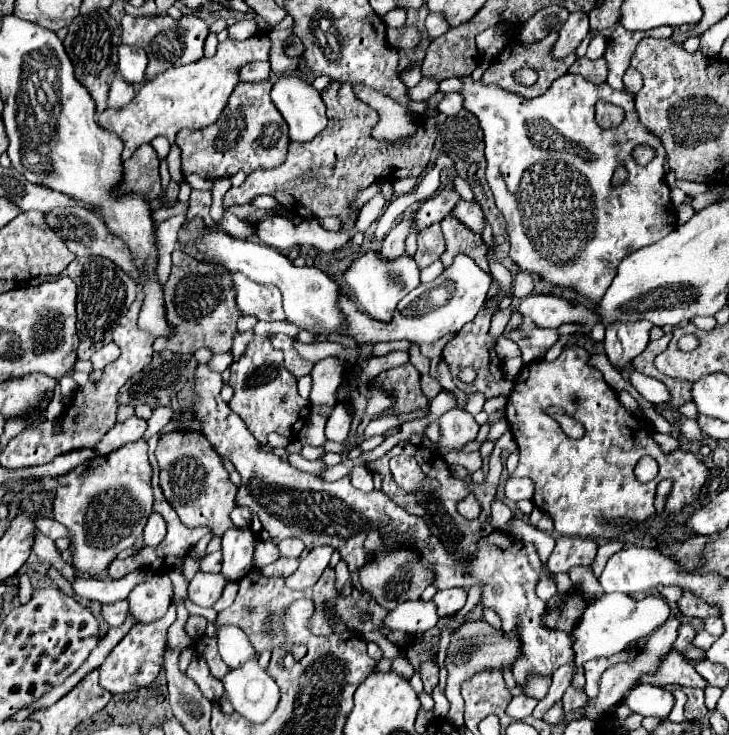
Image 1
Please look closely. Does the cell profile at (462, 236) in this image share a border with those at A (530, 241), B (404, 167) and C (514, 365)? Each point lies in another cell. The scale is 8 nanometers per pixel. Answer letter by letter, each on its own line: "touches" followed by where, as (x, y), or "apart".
A: apart
B: apart
C: apart

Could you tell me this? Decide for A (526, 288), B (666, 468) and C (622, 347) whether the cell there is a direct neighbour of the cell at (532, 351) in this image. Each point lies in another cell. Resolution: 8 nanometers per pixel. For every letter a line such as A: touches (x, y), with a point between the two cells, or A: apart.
A: apart
B: touches (533, 361)
C: apart

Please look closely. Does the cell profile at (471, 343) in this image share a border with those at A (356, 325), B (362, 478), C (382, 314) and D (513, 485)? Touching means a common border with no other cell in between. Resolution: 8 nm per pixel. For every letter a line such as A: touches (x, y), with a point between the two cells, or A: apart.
A: touches (473, 318)
B: apart
C: apart
D: apart

